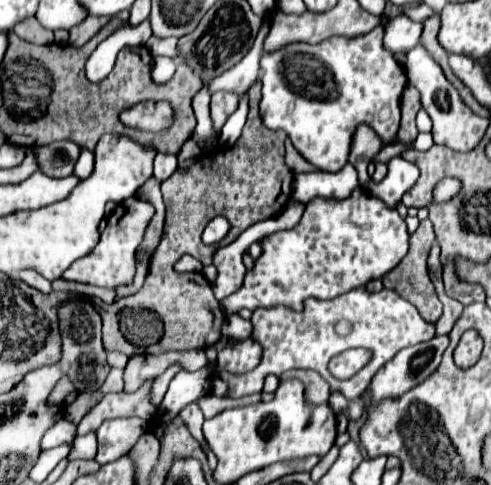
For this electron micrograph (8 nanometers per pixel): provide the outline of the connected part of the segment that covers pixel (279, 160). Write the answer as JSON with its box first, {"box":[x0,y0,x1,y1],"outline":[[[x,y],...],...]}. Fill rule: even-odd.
{"box":[102,80,292,356],"outline":[[[260,80],[250,88],[250,112],[244,130],[234,146],[222,150],[204,152],[192,166],[178,168],[168,180],[162,182],[162,194],[166,204],[166,222],[160,244],[156,246],[144,286],[138,294],[116,300],[116,312],[102,306],[102,336],[108,350],[120,350],[126,356],[140,352],[164,352],[164,350],[186,350],[186,348],[208,348],[220,338],[220,324],[224,314],[216,310],[218,300],[212,294],[208,280],[202,272],[176,272],[174,264],[184,254],[200,256],[204,264],[212,264],[214,246],[202,242],[202,232],[214,216],[226,216],[230,230],[228,242],[234,242],[240,232],[258,220],[266,220],[278,214],[290,200],[292,194],[292,170],[284,164],[284,130],[268,130],[258,114],[260,102]],[[122,308],[146,308],[158,312],[164,322],[164,334],[158,344],[132,346],[132,342],[120,332],[120,310]]]}

